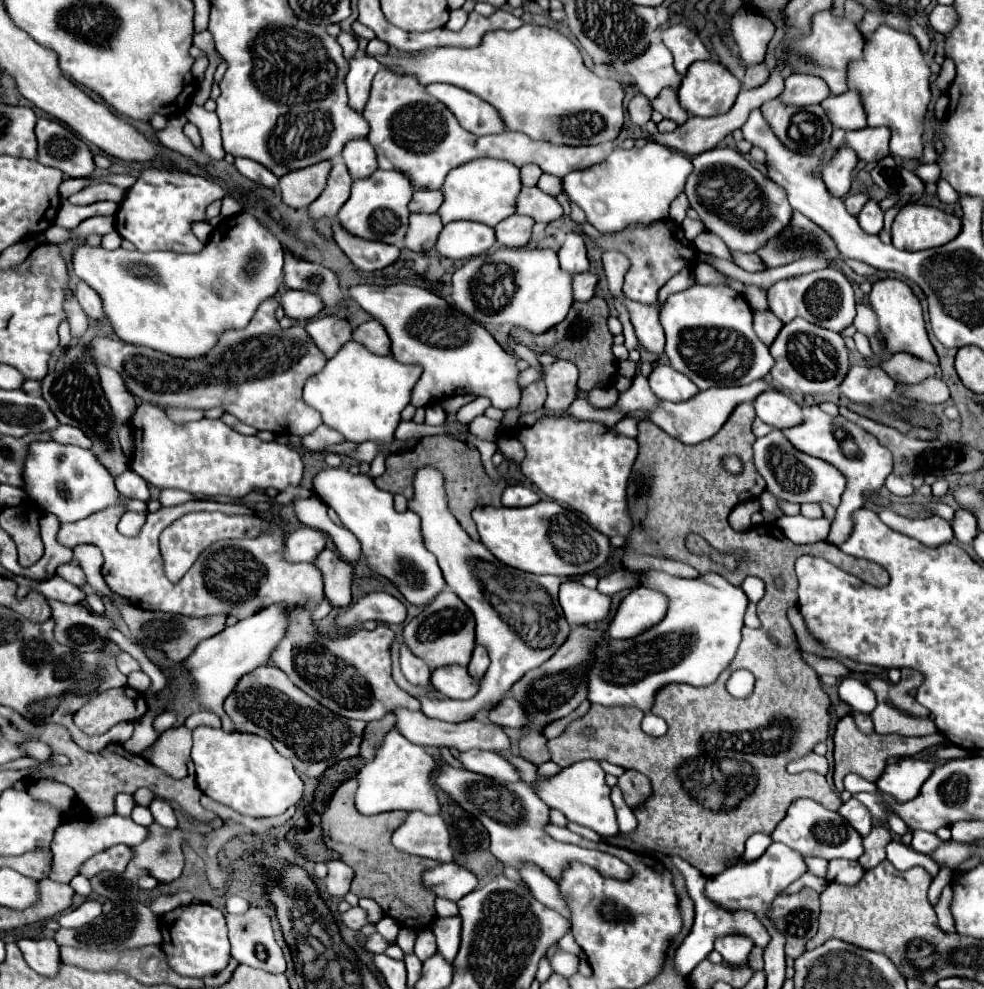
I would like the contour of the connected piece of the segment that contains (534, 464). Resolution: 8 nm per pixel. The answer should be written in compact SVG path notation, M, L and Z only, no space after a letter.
M555 361L547 367L545 377L549 393L545 407L551 415L539 419L533 427L521 427L515 431L515 437L521 439L527 449L527 457L521 463L523 475L547 497L584 518L586 516L587 522L603 535L629 535L631 519L627 515L625 489L637 457L637 441L621 437L601 423L567 421L565 409L575 399L577 389L577 367L573 363Z

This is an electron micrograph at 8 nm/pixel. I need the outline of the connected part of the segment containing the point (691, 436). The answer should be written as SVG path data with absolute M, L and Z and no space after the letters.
M753 381L749 385L741 385L741 387L711 387L707 391L699 391L695 397L687 399L687 401L681 401L681 403L671 403L671 401L659 401L657 409L653 411L633 411L629 413L627 417L631 419L647 419L651 423L655 423L657 427L661 427L665 433L669 433L671 437L679 439L681 443L687 443L687 445L695 445L695 443L701 443L709 437L713 437L723 425L725 421L729 419L729 415L733 413L733 409L745 401L753 403L757 399L757 395L761 395L763 391L771 391L771 389L777 389L775 385L767 383L767 381Z

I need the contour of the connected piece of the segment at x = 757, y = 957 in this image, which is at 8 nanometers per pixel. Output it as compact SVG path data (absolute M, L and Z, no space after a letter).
M754 946L751 950L751 953L749 954L749 962L748 965L753 970L759 971L763 970L764 967L764 961L763 961L763 951L764 948Z

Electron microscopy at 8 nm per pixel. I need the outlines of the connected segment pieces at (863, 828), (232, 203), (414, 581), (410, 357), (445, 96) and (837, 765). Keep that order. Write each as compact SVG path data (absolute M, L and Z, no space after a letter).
M851 797L851 799L845 801L845 803L841 803L839 815L845 817L863 837L869 835L869 831L871 831L871 815L869 815L869 811L863 807L863 803L859 803L855 797Z
M223 197L223 201L221 201L221 215L223 215L223 217L235 215L235 213L239 213L239 211L241 211L241 207L239 207L239 203L237 203L235 199Z
M323 469L313 477L313 493L333 507L341 523L359 539L369 567L387 577L409 603L425 607L443 591L445 579L435 555L423 543L419 515L413 511L397 513L393 509L393 495L377 489L371 477L351 475L343 469Z
M399 283L399 285L389 285L389 287L357 285L357 287L349 289L349 297L357 305L361 305L371 317L375 317L377 321L383 323L383 327L391 339L391 355L399 363L413 363L413 365L423 367L423 373L411 391L411 405L425 407L425 405L441 401L445 395L447 397L457 395L457 393L445 393L445 391L461 391L461 393L477 393L477 395L489 397L491 405L497 409L503 409L503 411L519 407L521 389L517 385L517 375L519 375L519 369L515 367L517 359L513 355L505 353L499 347L499 343L489 335L487 329L479 327L469 317L465 317L463 313L459 313L457 309L447 305L445 299L441 299L439 295L435 295L423 287L417 287L417 285Z
M433 83L427 87L427 93L445 103L445 107L453 111L461 127L469 129L473 135L501 133L505 129L499 113L489 103L485 103L483 99L465 89Z
M843 717L836 724L833 737L834 741L834 785L839 793L844 791L843 780L849 773L857 773L871 782L877 782L881 777L889 757L895 755L915 755L927 747L933 747L939 743L939 735L927 735L927 737L901 737L901 735L863 735L857 731L852 717Z

